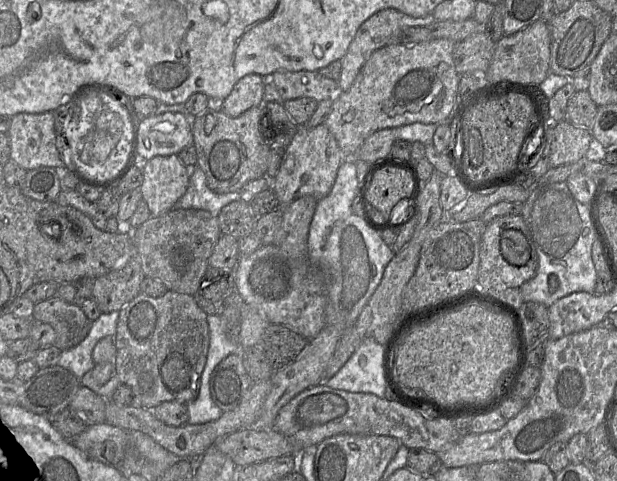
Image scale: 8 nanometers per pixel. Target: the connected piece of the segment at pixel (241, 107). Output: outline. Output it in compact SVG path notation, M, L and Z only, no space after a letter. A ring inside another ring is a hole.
M248 74L239 80L231 93L220 103L214 103L225 114L238 117L252 107L263 106L267 79L258 74Z

